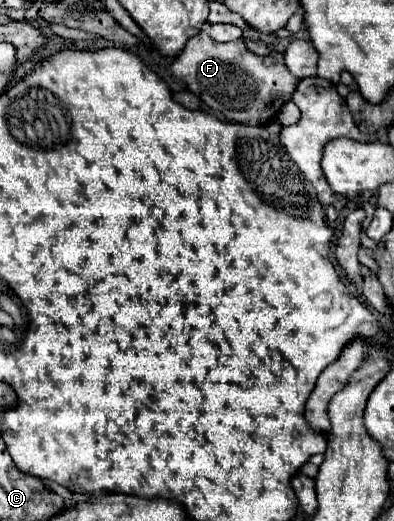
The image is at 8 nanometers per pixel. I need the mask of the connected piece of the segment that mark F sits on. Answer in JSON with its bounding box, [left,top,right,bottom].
[172,30,298,124]

